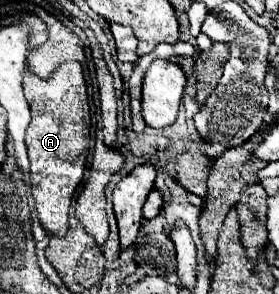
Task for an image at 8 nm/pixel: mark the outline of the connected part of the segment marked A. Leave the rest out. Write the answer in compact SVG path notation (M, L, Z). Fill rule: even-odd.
M73 61L65 67L57 67L55 75L61 79L61 87L57 87L57 79L49 77L41 83L41 87L25 87L25 97L31 105L31 123L27 127L25 143L31 159L31 193L35 197L35 207L41 219L43 229L49 235L65 235L69 229L69 207L77 185L83 179L85 163L87 163L87 145L89 145L89 99L87 85L83 77L83 67Z

